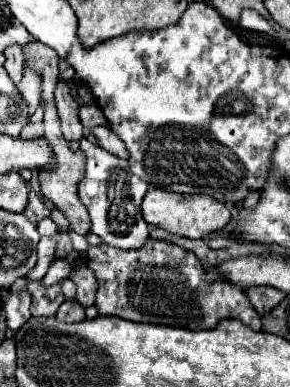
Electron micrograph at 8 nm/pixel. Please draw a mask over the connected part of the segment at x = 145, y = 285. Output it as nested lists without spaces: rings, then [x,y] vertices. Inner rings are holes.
[[[147,238],[143,248],[133,248],[131,252],[107,244],[89,246],[85,252],[85,264],[93,270],[99,282],[95,300],[99,316],[183,326],[189,330],[205,330],[213,328],[221,318],[237,318],[253,330],[261,330],[261,318],[241,288],[235,288],[223,278],[209,282],[201,260],[193,252],[167,240]]]

